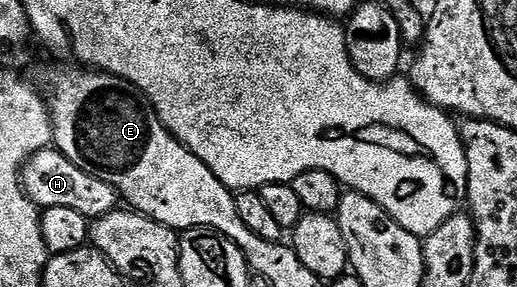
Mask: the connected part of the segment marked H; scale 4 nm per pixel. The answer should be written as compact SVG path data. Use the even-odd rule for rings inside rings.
M55 147L35 153L24 164L22 180L28 198L39 205L41 210L50 207L71 207L73 211L78 211L89 219L95 219L115 212L122 201L120 194L114 187L110 187L110 183L98 179L95 173L82 171L82 167L70 163L70 159L66 159L66 155Z

